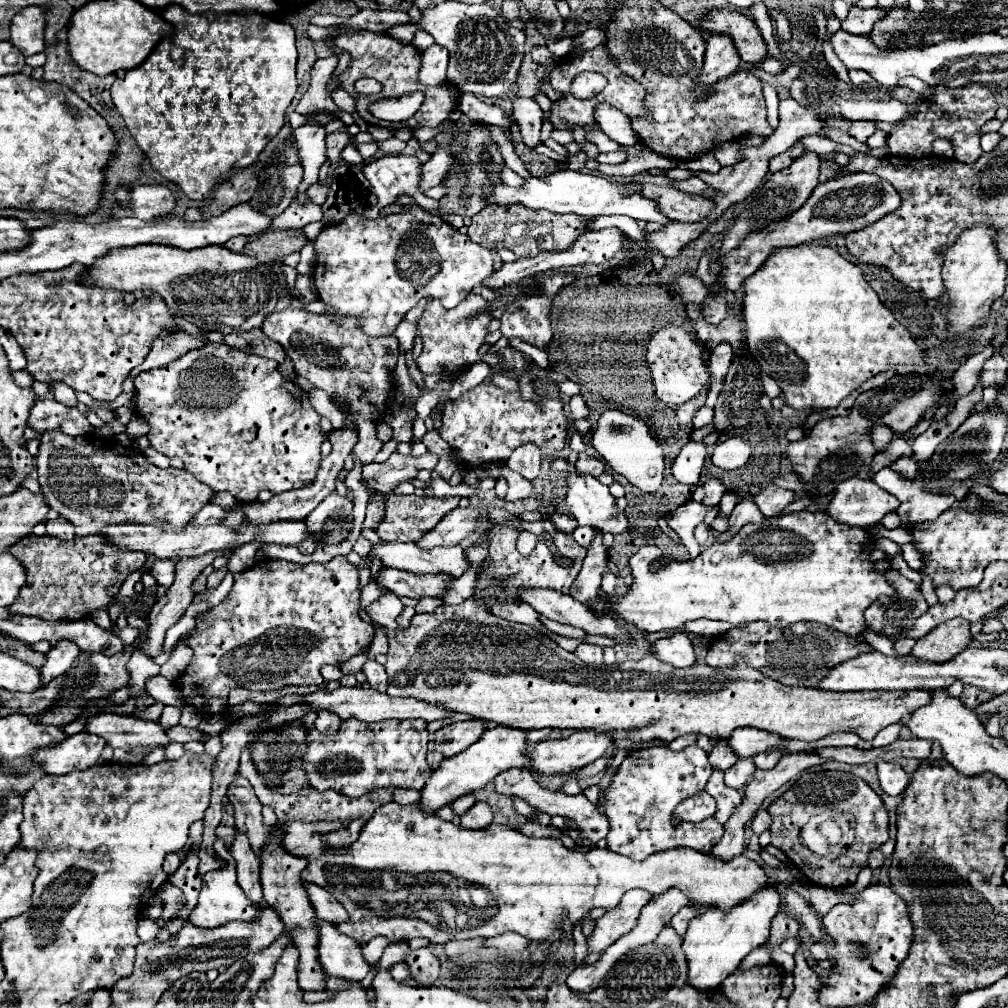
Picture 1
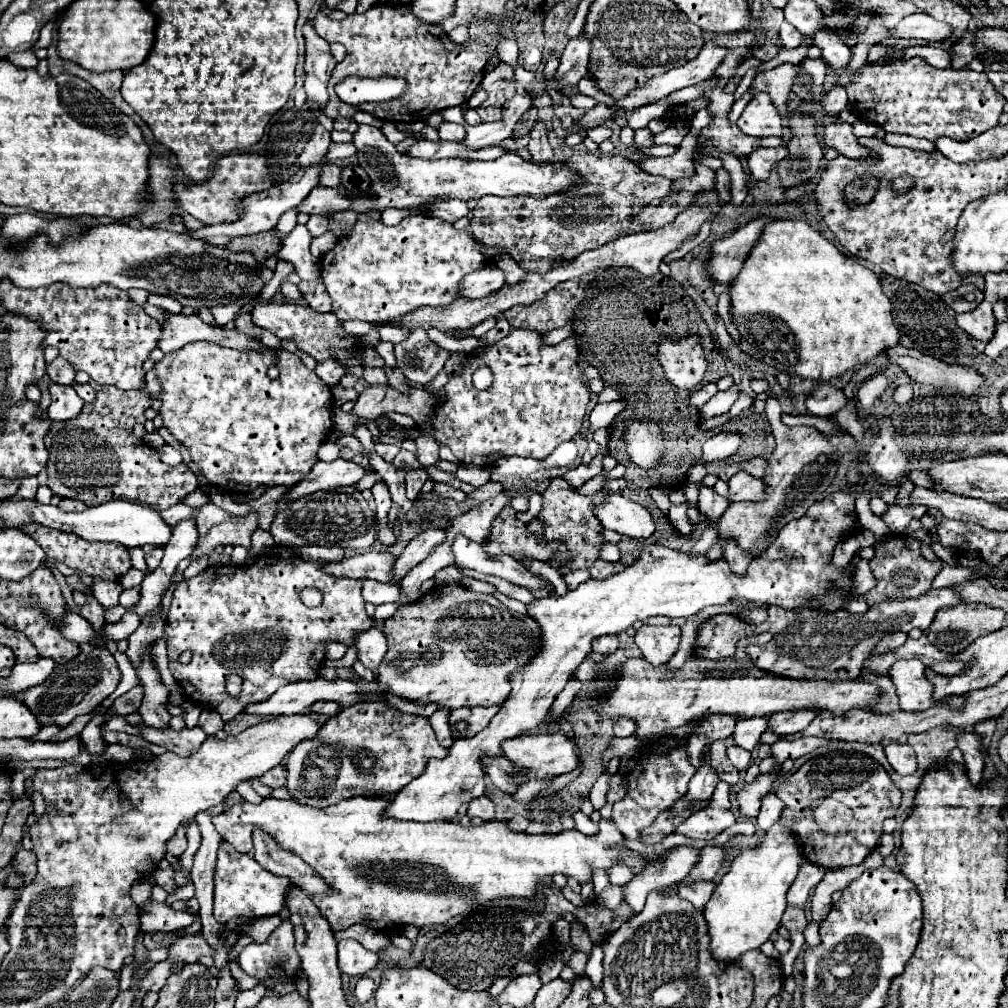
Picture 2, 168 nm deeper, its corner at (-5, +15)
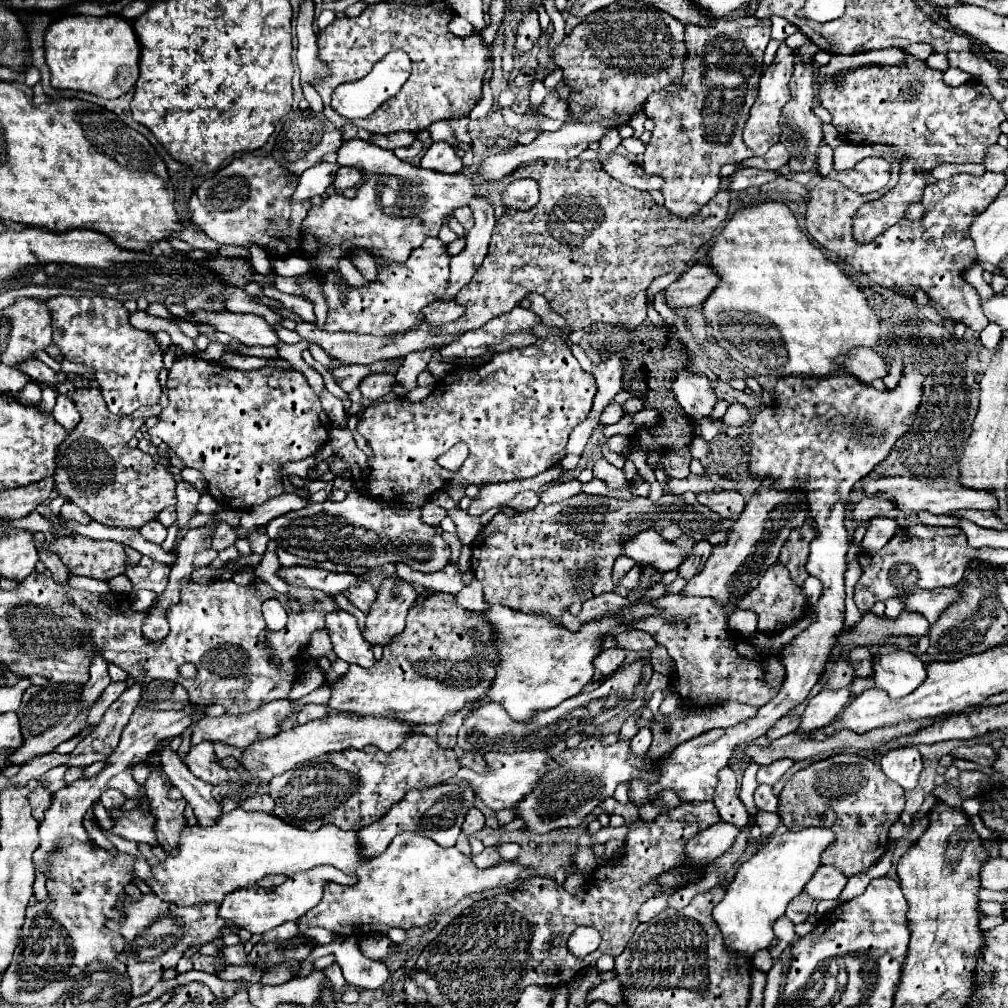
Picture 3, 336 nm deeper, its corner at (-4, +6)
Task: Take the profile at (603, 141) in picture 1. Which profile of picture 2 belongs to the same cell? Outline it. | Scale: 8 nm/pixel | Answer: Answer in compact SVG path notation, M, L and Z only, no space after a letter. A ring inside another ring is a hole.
M576 93L571 96L571 104L583 110L589 110L593 108L597 102L592 97L589 97L582 93Z

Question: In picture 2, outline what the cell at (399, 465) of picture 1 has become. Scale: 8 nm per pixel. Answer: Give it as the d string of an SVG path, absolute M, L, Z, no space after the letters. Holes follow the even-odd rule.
M335 459L331 463L317 461L311 473L301 483L297 483L293 489L289 489L283 497L289 497L289 501L295 501L315 491L329 491L341 485L355 485L357 479L361 479L367 473L371 471L365 471L357 463L345 461L345 459Z

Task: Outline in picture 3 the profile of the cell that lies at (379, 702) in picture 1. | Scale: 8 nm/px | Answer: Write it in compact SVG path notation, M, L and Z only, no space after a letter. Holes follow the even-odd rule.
M272 700L252 712L246 712L246 714L238 714L238 716L220 716L220 718L208 718L204 716L196 726L194 726L194 732L192 732L192 744L198 744L198 742L204 742L204 740L220 740L224 744L230 744L238 750L244 750L244 746L248 746L250 742L254 742L258 736L264 736L264 734L278 734L284 720L290 716L292 712L292 700Z

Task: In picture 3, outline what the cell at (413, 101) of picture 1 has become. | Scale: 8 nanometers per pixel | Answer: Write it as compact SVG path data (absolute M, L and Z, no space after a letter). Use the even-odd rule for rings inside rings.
M394 50L390 54L386 54L372 70L370 74L366 74L364 78L356 80L356 82L348 82L348 84L340 84L334 94L332 94L332 110L338 112L340 116L354 120L354 118L366 118L370 116L378 106L382 106L386 100L390 100L392 96L398 94L398 90L402 88L402 84L408 78L408 54Z

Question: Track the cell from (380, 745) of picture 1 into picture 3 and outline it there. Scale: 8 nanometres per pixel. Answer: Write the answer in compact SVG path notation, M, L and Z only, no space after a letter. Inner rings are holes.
M408 734L406 740L388 754L376 746L322 754L272 778L268 794L276 802L274 814L278 818L304 826L306 830L316 830L328 822L344 830L364 828L380 820L408 790L446 782L458 770L460 764L454 750L440 748L426 734Z

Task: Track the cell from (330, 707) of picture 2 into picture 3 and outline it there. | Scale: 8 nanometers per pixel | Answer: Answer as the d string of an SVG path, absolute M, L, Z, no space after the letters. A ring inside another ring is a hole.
M306 704L306 706L298 712L296 722L298 722L298 724L306 724L306 722L310 722L310 720L324 718L324 716L328 716L328 708L326 708L324 704Z

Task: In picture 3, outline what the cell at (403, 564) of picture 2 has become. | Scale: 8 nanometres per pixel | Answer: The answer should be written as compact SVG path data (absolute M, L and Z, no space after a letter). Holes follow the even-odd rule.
M398 576L382 578L376 602L372 606L372 614L366 618L364 638L370 644L384 644L400 630L404 630L404 620L408 608L416 600L416 588L412 582L402 580Z

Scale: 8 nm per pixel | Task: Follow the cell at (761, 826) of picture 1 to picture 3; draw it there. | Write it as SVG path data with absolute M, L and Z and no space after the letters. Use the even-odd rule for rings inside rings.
M758 810L756 812L756 824L760 826L762 830L762 836L770 838L780 826L782 826L782 820L776 812L766 812L766 810Z

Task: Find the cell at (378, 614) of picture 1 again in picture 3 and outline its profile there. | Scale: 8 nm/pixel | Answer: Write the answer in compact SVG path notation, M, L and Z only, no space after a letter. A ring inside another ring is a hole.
M364 582L364 586L352 586L352 590L346 592L348 600L362 612L370 612L374 600L376 600L376 590L372 588L370 582Z

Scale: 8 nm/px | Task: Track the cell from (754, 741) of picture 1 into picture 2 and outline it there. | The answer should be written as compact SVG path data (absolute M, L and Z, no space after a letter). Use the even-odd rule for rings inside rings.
M797 709L797 711L781 711L769 719L769 727L775 729L775 735L787 737L793 733L803 731L821 711L811 709Z

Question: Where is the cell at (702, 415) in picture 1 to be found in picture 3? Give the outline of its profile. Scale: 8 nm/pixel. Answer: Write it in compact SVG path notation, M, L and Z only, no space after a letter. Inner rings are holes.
M682 372L672 386L676 400L692 420L708 416L716 404L716 390L706 376Z

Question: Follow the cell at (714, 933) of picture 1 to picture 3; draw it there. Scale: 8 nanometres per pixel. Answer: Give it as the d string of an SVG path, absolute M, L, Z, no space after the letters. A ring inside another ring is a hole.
M806 828L802 832L776 832L750 860L740 864L734 880L726 888L726 896L712 910L712 918L722 930L724 944L730 952L752 958L774 940L772 926L784 916L786 906L798 896L816 868L820 854L834 842L834 834L824 828Z

